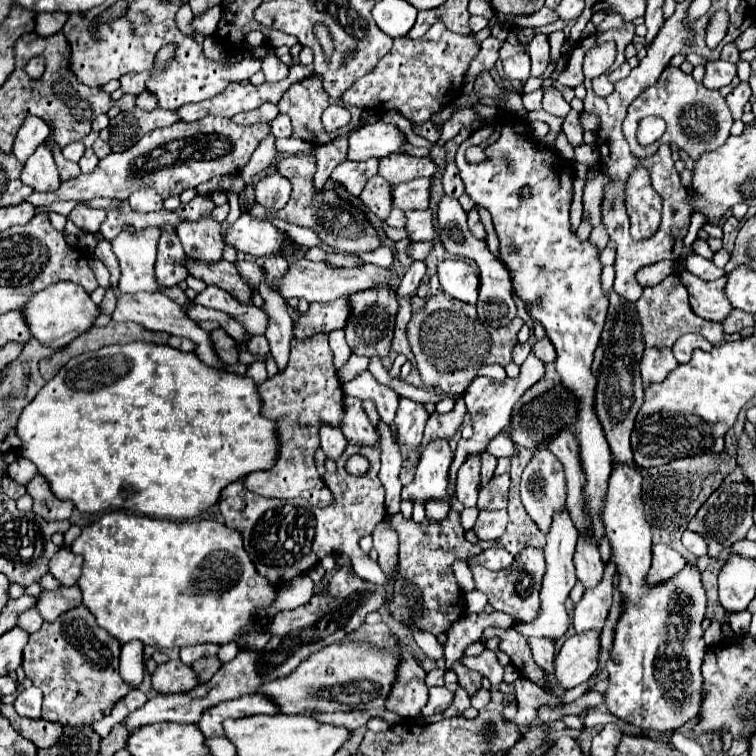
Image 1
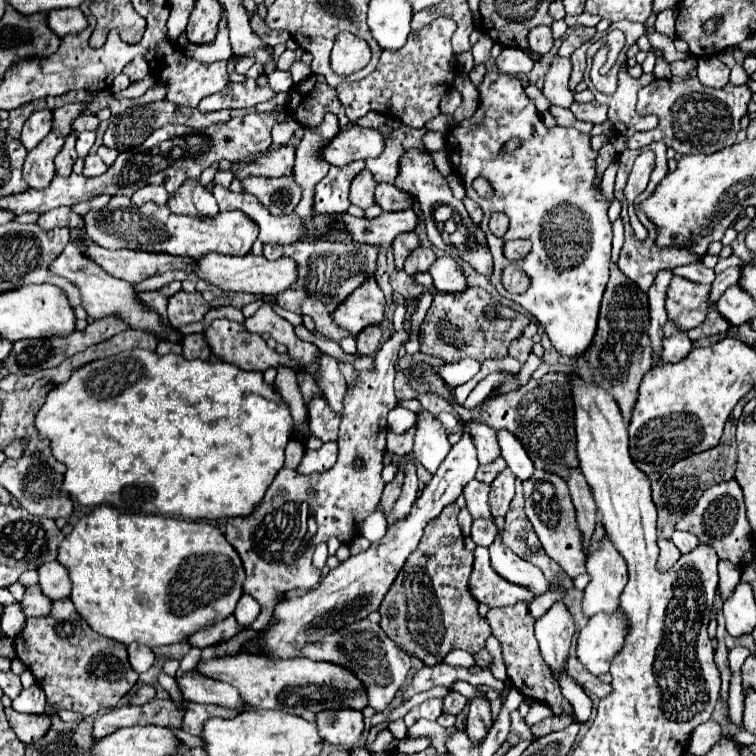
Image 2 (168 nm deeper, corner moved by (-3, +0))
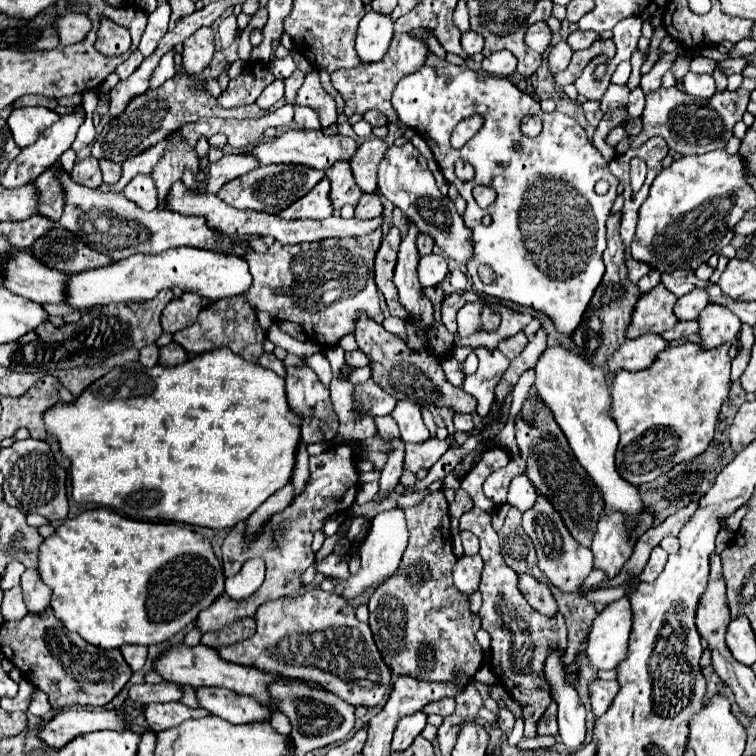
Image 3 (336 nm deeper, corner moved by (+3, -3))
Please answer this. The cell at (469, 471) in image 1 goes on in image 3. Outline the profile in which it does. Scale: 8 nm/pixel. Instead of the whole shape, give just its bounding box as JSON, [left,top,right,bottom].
[460,508,566,736]

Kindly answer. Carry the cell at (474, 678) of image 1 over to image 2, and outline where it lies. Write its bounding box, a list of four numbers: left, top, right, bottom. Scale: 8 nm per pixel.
[466,697,492,741]

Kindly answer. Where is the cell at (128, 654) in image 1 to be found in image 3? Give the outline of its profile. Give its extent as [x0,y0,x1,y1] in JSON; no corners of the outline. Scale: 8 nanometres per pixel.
[120,644,148,672]

